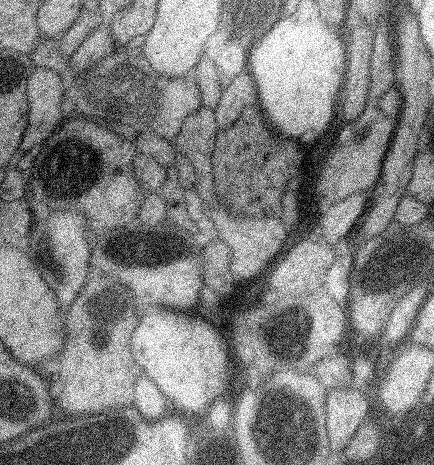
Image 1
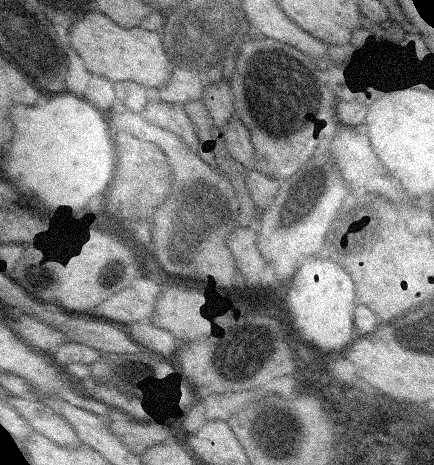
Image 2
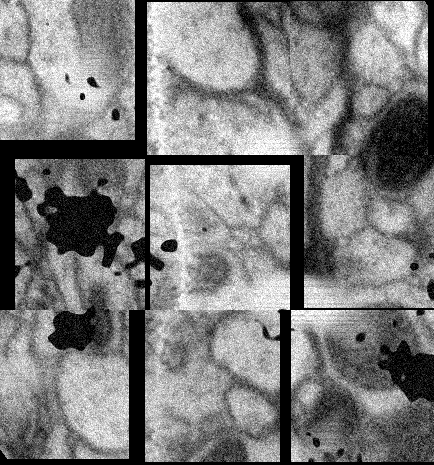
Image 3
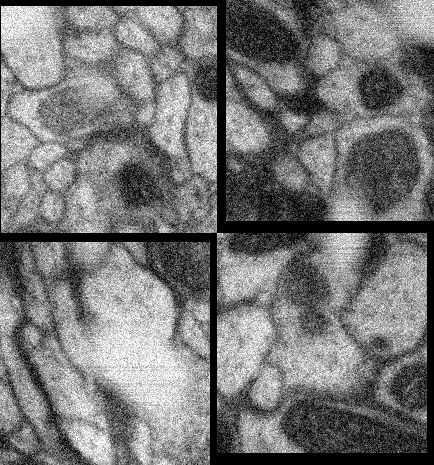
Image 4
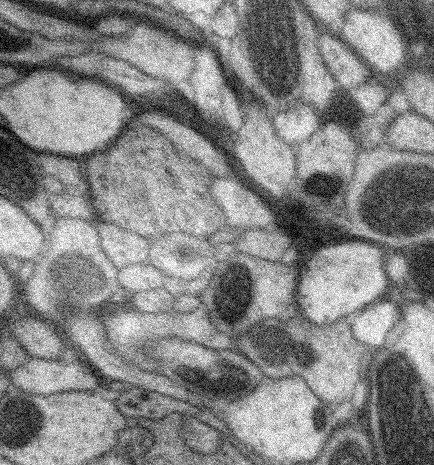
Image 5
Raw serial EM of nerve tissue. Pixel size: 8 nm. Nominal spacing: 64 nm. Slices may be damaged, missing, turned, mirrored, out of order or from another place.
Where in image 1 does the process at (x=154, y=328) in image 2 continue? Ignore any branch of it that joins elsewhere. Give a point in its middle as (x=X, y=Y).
(x=337, y=280)

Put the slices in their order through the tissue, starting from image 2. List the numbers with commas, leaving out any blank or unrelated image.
2, 1, 4, 5, 3

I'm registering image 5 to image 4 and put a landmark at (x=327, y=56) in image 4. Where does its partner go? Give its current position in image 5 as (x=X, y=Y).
(x=289, y=134)

